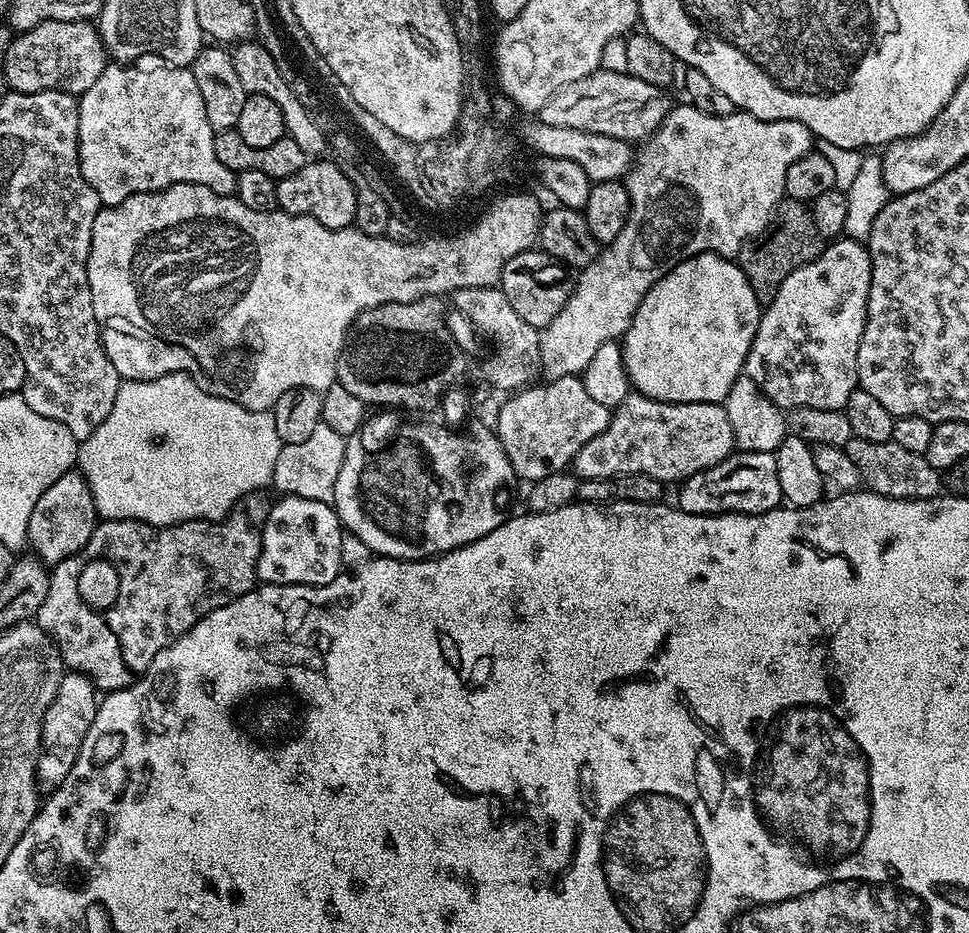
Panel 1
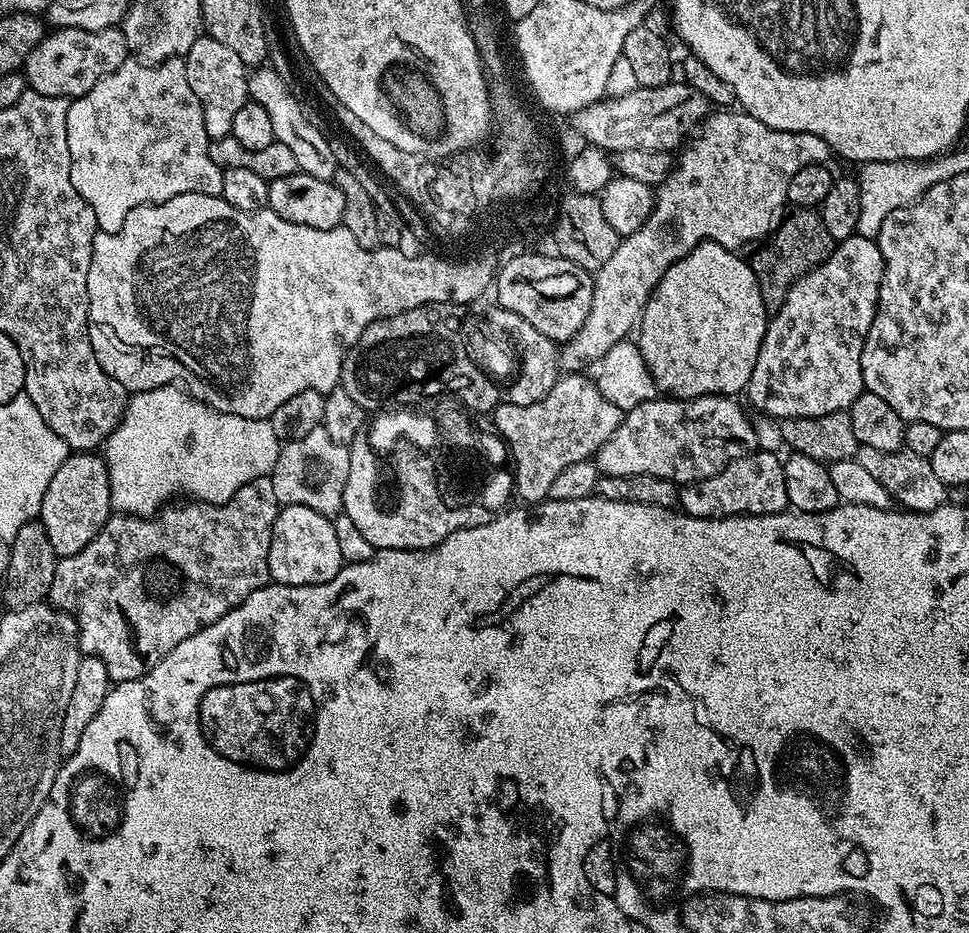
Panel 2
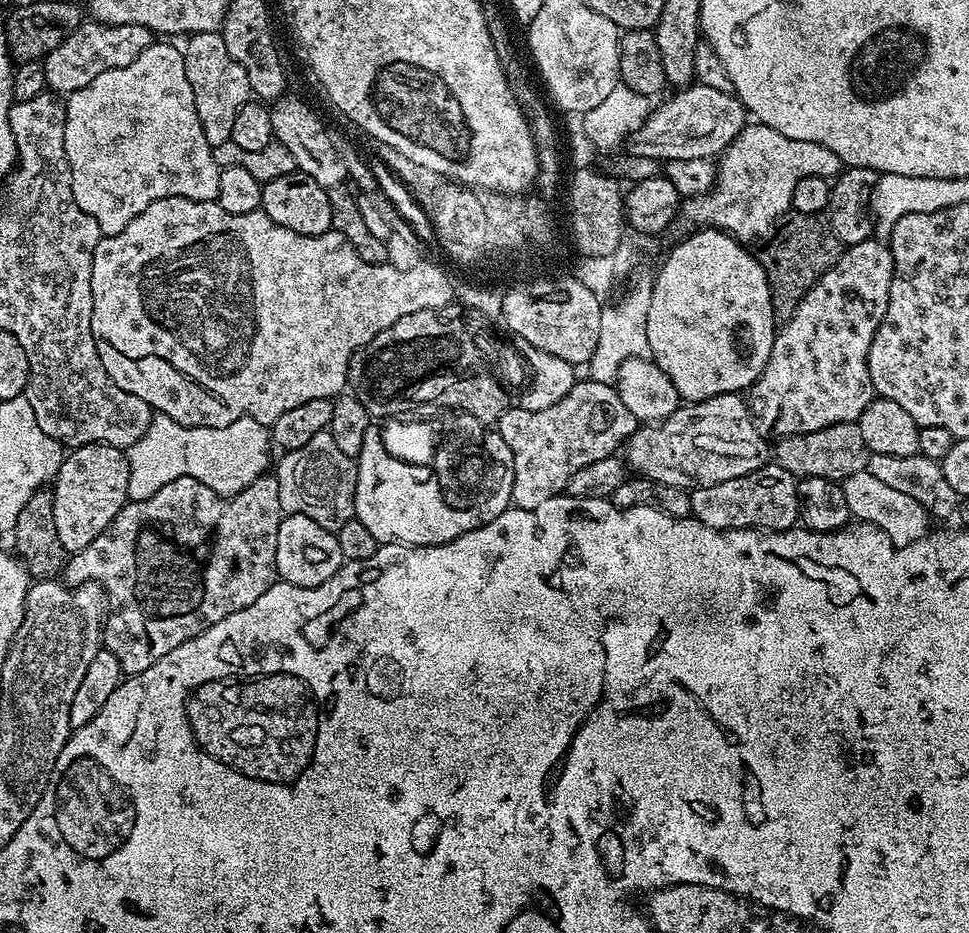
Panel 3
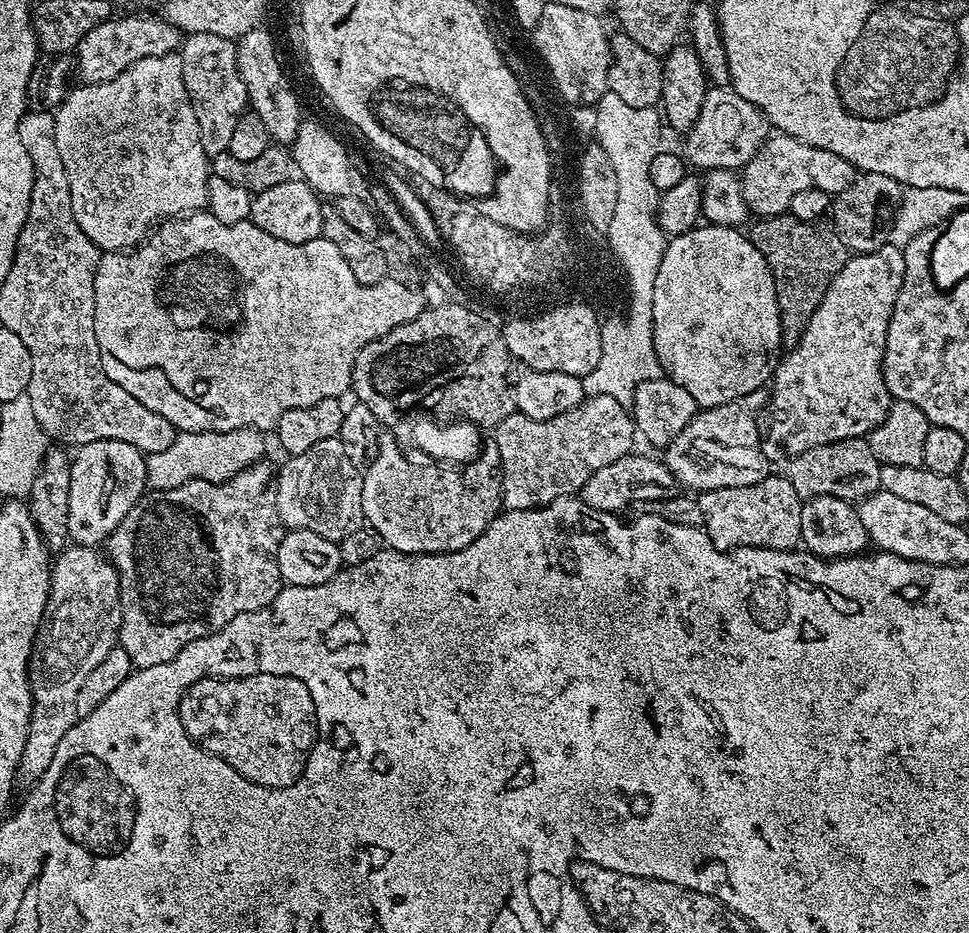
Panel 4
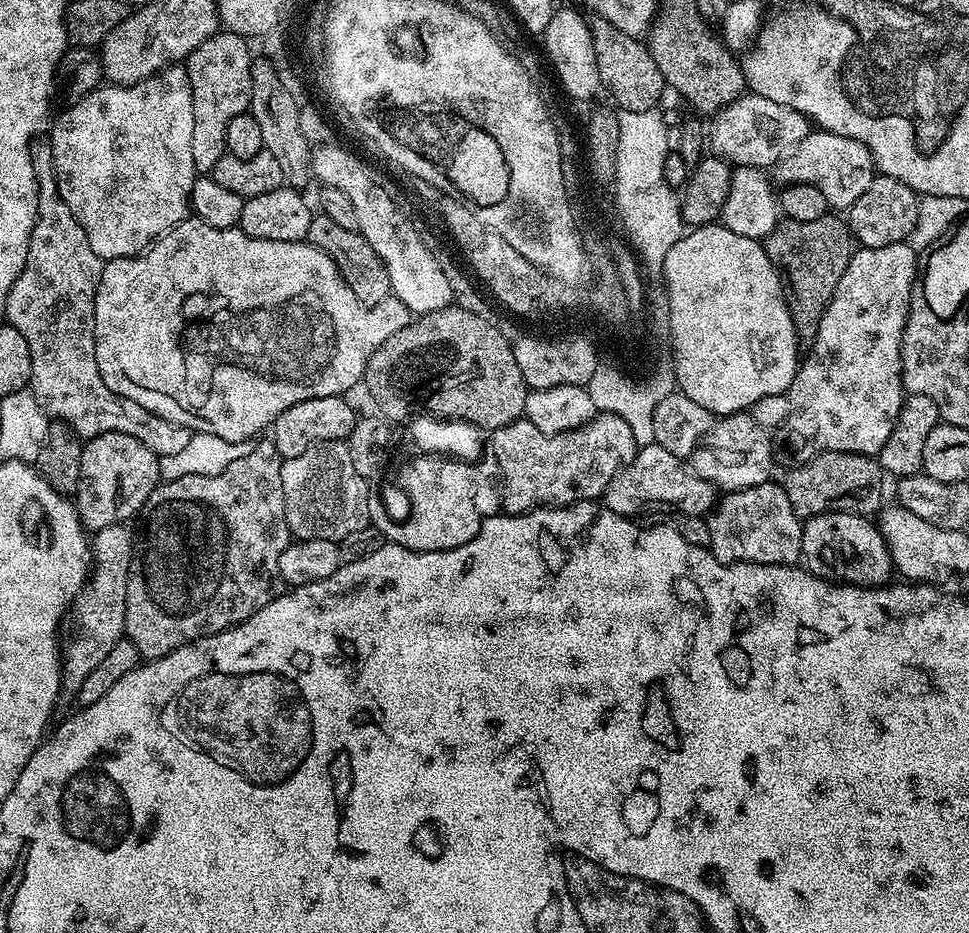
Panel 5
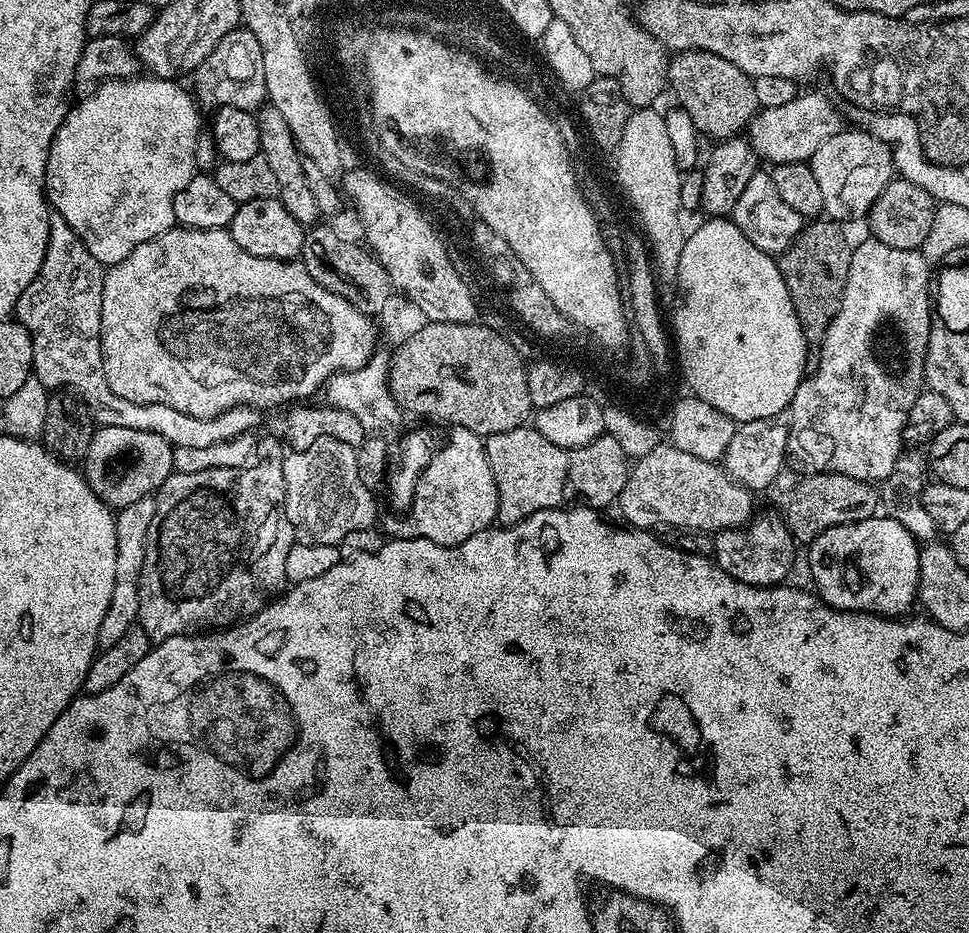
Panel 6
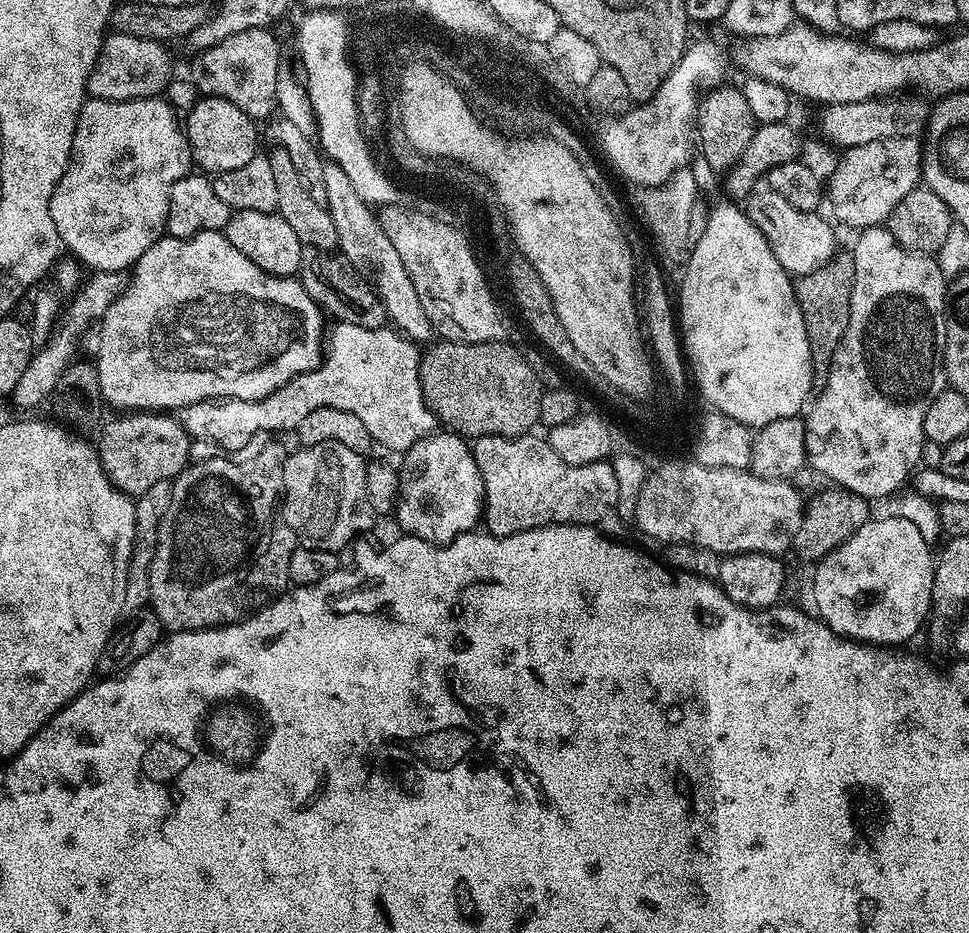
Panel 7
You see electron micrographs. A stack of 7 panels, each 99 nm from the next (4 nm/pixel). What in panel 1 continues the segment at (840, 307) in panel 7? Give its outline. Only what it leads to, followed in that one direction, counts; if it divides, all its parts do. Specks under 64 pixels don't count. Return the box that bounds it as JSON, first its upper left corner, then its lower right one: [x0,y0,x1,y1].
[738,198,825,306]

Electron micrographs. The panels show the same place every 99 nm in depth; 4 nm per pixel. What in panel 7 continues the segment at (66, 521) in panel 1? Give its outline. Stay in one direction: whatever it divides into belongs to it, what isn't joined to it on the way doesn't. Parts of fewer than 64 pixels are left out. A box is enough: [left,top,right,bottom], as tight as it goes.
[98,410,193,498]

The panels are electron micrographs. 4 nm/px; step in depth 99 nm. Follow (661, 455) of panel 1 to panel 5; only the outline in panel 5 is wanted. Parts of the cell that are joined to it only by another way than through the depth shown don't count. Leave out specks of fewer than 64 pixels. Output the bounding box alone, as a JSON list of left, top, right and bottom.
[692,414,772,490]

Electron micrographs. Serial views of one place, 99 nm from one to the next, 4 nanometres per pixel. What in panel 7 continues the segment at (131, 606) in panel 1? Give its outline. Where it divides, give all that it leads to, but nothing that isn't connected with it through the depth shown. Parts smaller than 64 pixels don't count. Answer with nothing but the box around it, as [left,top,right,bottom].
[148,442,298,633]

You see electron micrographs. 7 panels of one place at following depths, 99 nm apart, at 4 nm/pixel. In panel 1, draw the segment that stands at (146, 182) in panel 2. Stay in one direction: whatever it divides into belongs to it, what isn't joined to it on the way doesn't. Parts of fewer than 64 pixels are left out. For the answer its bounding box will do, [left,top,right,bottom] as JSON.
[78,62,237,205]

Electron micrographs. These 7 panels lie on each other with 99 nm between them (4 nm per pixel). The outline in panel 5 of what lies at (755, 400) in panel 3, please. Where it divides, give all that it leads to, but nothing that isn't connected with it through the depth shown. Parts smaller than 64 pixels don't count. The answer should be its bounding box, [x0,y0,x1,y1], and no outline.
[786,243,916,457]

